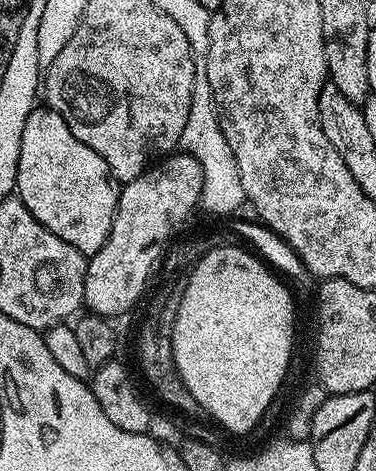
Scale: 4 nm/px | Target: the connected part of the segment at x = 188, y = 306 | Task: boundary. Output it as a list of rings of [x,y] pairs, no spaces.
[[[240,247],[215,248],[200,257],[187,279],[171,333],[179,379],[202,410],[235,435],[253,430],[266,413],[267,406],[274,401],[287,375],[291,346],[295,343],[295,303],[287,283],[259,255],[250,250],[242,251]]]

